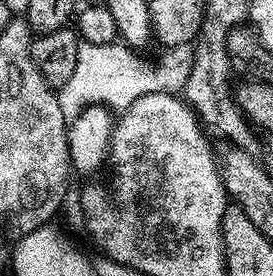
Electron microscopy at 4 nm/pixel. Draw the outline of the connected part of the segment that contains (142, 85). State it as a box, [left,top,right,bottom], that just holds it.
[57,43,193,119]

